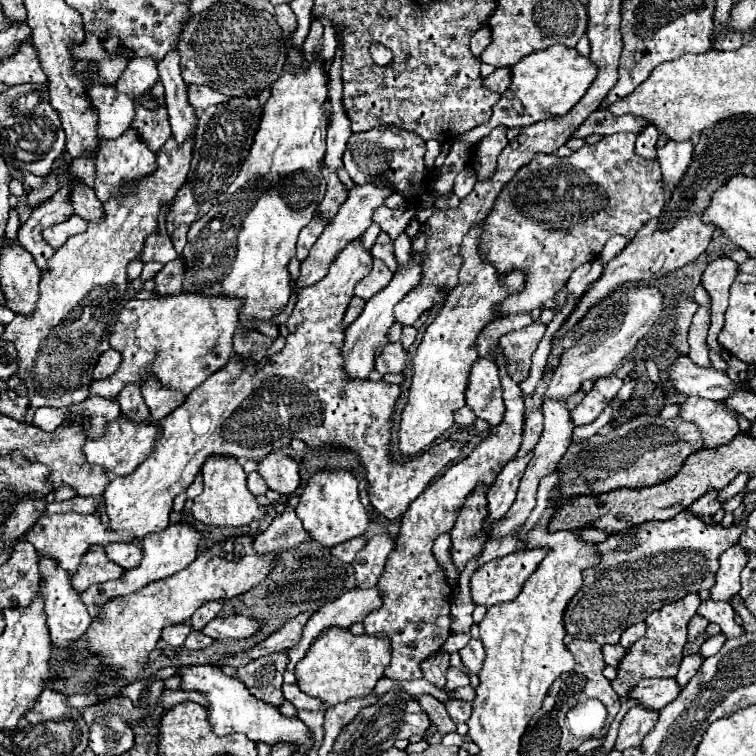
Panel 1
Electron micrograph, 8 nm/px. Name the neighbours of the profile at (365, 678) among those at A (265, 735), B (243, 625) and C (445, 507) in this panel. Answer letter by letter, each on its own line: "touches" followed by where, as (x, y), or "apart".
A: apart
B: apart
C: touches (388, 644)

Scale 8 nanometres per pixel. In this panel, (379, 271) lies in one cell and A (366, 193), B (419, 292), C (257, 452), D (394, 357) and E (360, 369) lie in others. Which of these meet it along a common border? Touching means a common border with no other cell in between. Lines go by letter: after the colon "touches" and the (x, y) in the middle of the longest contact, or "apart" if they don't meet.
A: apart
B: apart
C: touches (363, 277)
D: apart
E: touches (382, 289)

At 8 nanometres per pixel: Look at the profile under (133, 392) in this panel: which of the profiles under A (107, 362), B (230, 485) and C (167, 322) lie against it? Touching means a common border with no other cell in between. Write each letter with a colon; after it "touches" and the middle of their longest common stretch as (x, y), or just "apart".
A: apart
B: apart
C: touches (126, 386)

